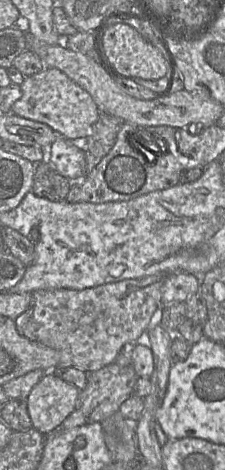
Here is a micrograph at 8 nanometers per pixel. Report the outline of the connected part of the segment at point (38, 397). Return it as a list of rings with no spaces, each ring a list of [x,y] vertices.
[[[46,372],[26,398],[32,428],[46,436],[61,427],[63,421],[78,407],[80,390],[61,379],[55,372]]]

